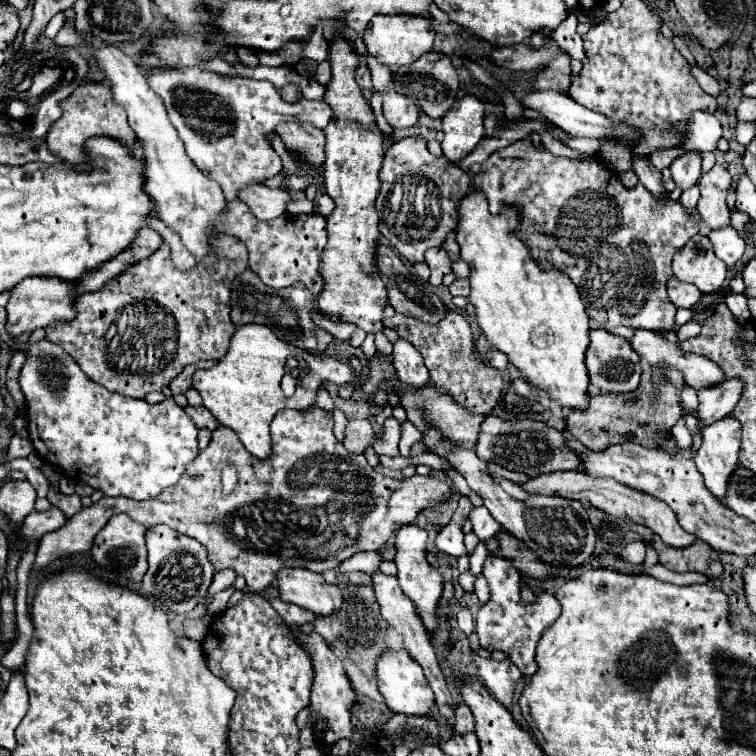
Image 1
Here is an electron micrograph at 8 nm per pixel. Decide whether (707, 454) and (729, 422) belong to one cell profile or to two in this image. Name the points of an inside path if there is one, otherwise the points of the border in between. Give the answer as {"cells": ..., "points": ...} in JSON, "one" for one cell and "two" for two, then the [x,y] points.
{"cells":"one","points":[[718,447]]}

